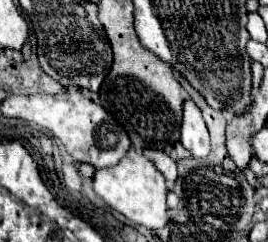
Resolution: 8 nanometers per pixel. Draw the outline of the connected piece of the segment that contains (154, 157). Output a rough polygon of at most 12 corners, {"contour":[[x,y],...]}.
{"contour":[[145,149],[143,155],[157,165],[167,181],[177,179],[177,165],[159,149]]}

